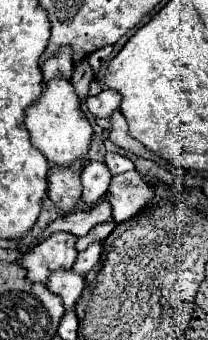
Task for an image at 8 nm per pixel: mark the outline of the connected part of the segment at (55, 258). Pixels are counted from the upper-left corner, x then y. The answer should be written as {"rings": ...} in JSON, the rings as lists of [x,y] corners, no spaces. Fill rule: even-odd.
{"rings":[[[52,233],[46,241],[42,241],[40,245],[34,247],[34,251],[24,253],[20,259],[20,265],[24,265],[28,269],[26,279],[32,283],[48,283],[50,273],[54,271],[68,271],[72,269],[78,251],[76,251],[76,241],[78,237],[72,233]]]}

